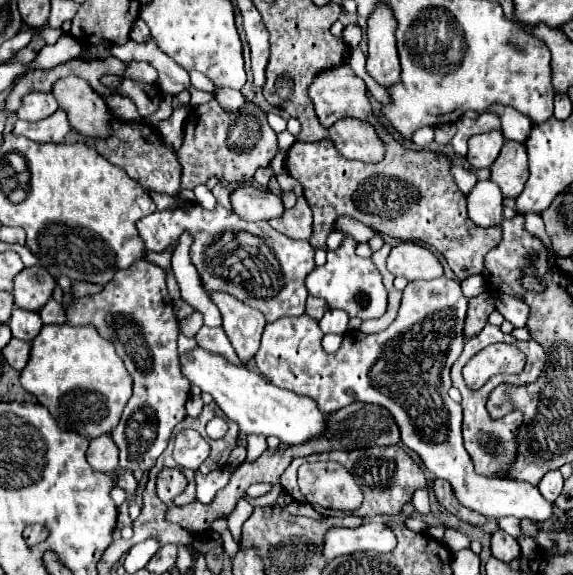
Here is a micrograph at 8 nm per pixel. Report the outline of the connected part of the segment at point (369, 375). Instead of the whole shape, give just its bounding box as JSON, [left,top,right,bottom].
[254,277,554,523]

